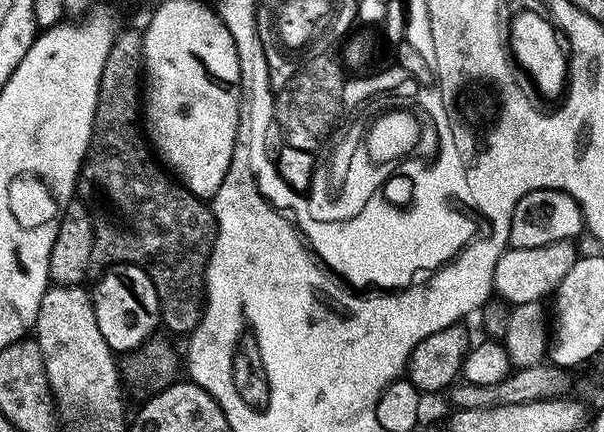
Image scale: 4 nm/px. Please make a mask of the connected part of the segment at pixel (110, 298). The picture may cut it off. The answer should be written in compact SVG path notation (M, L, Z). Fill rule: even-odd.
M115 263L93 287L91 298L100 334L115 353L121 354L145 345L155 333L161 317L159 300L151 277L136 265Z

